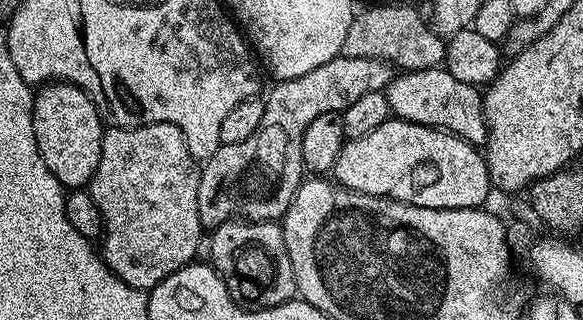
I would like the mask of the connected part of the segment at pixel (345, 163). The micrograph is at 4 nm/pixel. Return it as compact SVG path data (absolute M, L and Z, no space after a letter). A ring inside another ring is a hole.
M397 118L386 120L384 126L372 130L372 134L364 134L364 138L347 140L340 150L340 158L336 158L332 176L342 187L354 192L384 196L387 200L399 200L421 208L480 208L492 193L486 157L475 145L450 132Z

